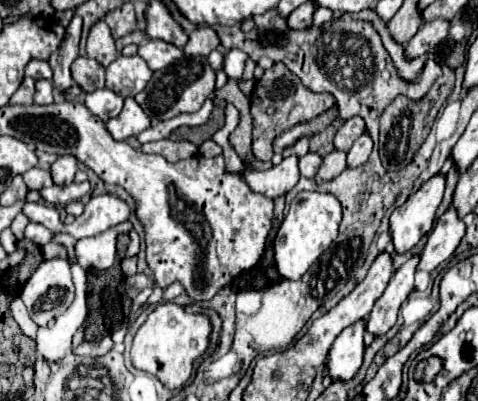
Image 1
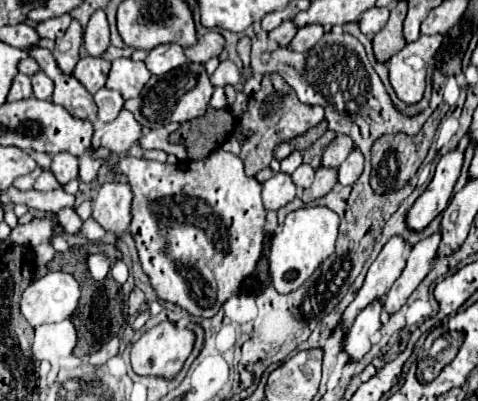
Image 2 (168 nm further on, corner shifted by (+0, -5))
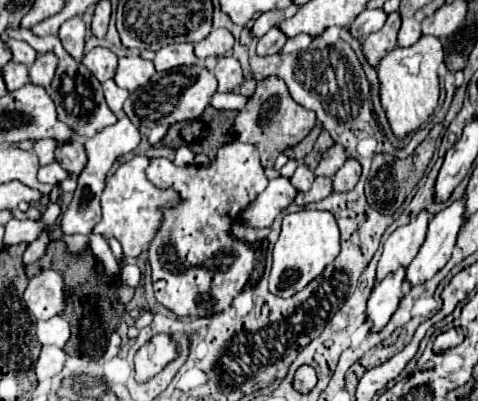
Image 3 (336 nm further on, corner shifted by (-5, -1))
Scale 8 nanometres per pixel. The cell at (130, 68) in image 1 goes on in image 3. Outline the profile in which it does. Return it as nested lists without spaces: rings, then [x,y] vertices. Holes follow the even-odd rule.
[[[125,56],[119,58],[115,82],[119,88],[133,92],[139,86],[143,86],[153,74],[155,74],[155,66],[151,60],[143,60],[141,56]]]

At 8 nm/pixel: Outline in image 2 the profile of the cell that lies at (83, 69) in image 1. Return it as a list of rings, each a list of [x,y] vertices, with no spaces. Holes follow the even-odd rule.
[[[90,56],[82,58],[74,68],[74,76],[82,82],[82,86],[90,94],[96,94],[100,88],[104,88],[108,72],[110,72],[110,62],[108,60],[90,58]]]

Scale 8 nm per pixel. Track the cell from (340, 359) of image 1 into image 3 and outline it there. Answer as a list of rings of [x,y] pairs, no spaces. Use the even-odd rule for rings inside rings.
[[[405,268],[387,274],[379,284],[375,284],[369,302],[367,302],[367,318],[373,322],[373,330],[381,330],[401,300],[401,286],[405,280]]]

